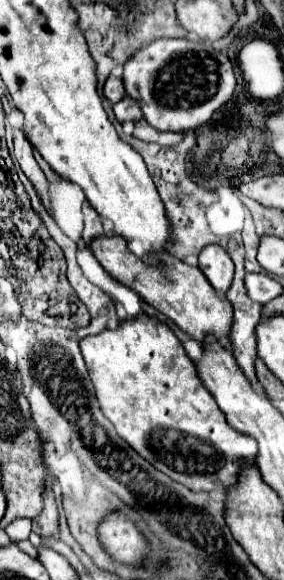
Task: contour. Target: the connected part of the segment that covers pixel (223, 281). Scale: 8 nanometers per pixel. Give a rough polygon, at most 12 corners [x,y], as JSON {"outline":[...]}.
{"outline":[[220,245],[198,255],[200,271],[224,295],[232,285],[234,263]]}

